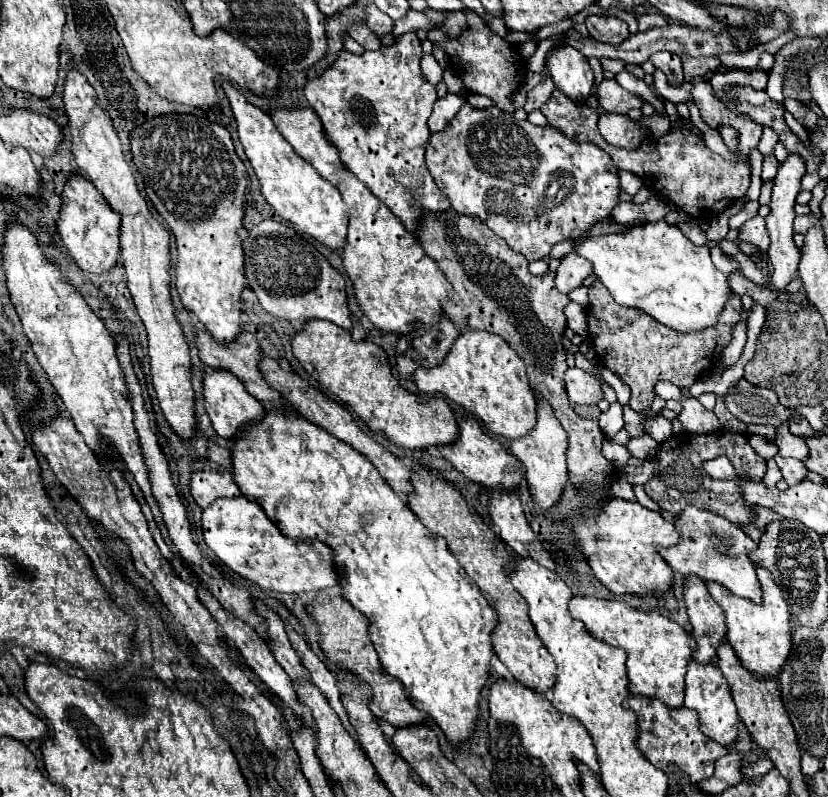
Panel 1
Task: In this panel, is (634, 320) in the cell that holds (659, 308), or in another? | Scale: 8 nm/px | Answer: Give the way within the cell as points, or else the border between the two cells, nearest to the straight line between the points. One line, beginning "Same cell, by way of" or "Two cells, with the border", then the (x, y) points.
Two cells, with the border (608, 291), (615, 302), (629, 308), (636, 308), (652, 316), (657, 322), (664, 324), (667, 328), (671, 328), (671, 330), (684, 333), (691, 332)

